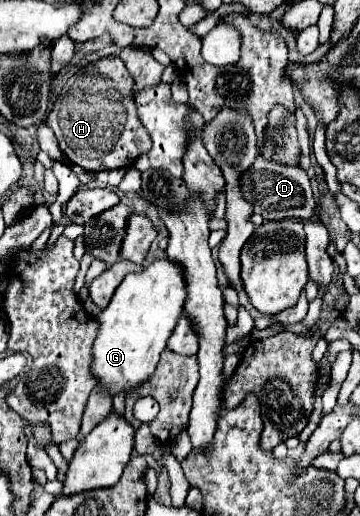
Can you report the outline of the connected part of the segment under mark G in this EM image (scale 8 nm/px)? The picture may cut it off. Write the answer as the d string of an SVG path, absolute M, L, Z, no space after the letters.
M155 258L149 266L145 266L143 272L133 272L123 278L119 288L115 290L115 296L111 298L109 306L97 316L99 320L99 334L93 344L93 364L91 372L93 376L99 376L99 382L109 390L111 396L115 396L119 390L131 392L135 386L139 386L145 378L149 378L159 362L159 354L165 350L167 340L171 332L177 326L179 316L183 314L183 304L187 298L187 280L181 264L169 260L169 258Z

